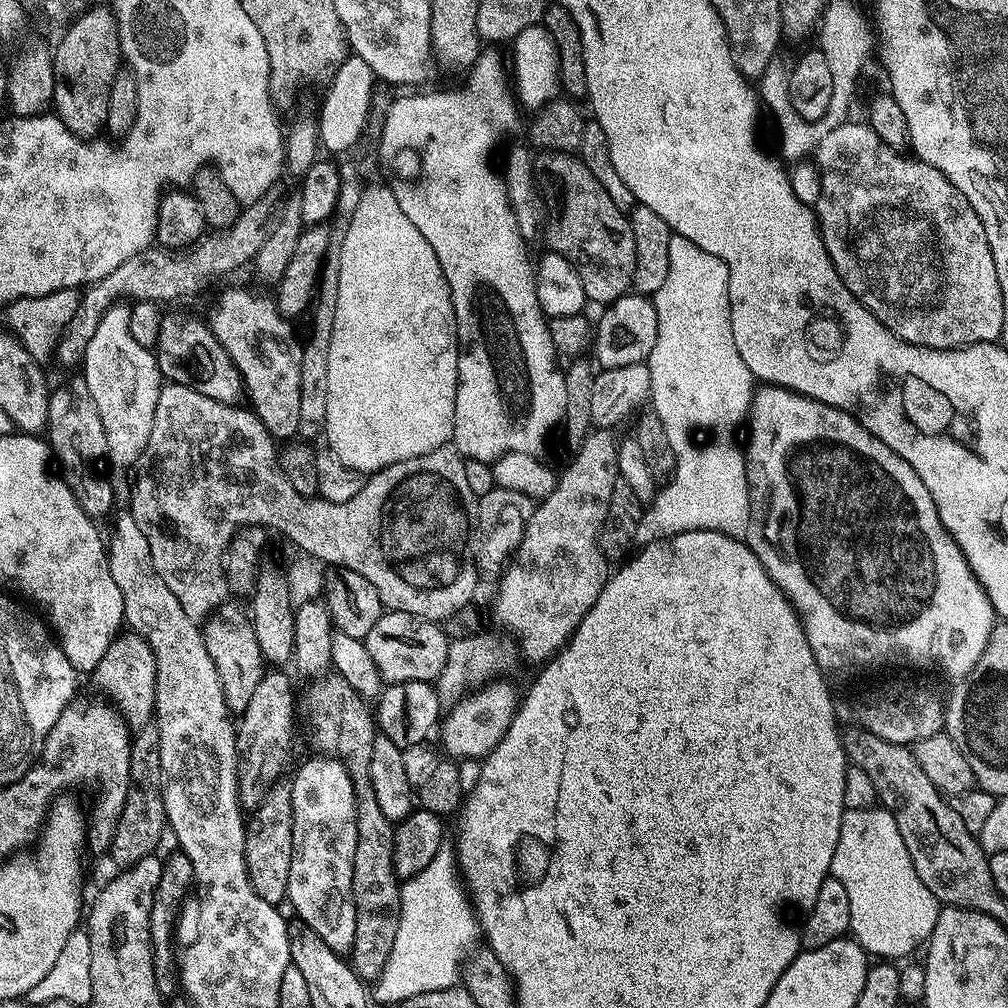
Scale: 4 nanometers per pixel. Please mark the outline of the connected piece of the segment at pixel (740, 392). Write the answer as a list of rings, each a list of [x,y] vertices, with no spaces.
[[[672,235],[670,238],[670,268],[666,270],[666,282],[654,293],[654,303],[658,314],[658,338],[654,342],[654,350],[650,350],[646,361],[650,370],[650,408],[651,411],[662,418],[662,427],[666,430],[666,439],[670,442],[670,450],[676,455],[676,471],[672,473],[668,484],[659,489],[655,500],[643,511],[638,530],[636,531],[636,544],[643,546],[652,544],[656,540],[663,540],[682,534],[683,532],[720,532],[724,536],[735,536],[737,538],[747,537],[748,523],[752,517],[750,510],[750,494],[748,493],[748,479],[746,478],[746,466],[744,465],[744,454],[741,445],[736,445],[736,427],[745,423],[746,417],[752,405],[754,395],[754,377],[752,371],[742,362],[742,354],[738,354],[738,346],[734,346],[734,330],[730,330],[730,294],[728,293],[728,267],[722,258],[714,258],[714,254],[706,254],[702,246],[694,246],[690,238],[682,238]]]

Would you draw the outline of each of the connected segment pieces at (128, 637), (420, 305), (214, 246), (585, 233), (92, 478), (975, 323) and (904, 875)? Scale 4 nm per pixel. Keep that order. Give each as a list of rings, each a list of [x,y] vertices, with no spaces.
[[[128,630],[117,635],[106,654],[102,654],[102,662],[98,662],[94,679],[129,725],[144,724],[147,720],[149,723],[153,719],[156,711],[156,663],[150,646],[135,632]]]
[[[365,187],[342,243],[338,306],[330,338],[329,389],[322,425],[322,431],[328,435],[327,447],[346,466],[365,474],[445,447],[452,439],[459,357],[452,291],[434,250],[430,250],[430,242],[402,214],[402,206],[398,206],[391,188]]]
[[[279,187],[271,188],[266,194],[262,194],[262,198],[258,198],[258,202],[241,207],[235,223],[219,233],[220,240],[204,238],[179,254],[165,251],[159,246],[150,247],[145,252],[134,254],[134,258],[126,258],[126,262],[122,262],[118,270],[106,274],[106,278],[102,278],[97,284],[87,285],[80,297],[80,305],[74,311],[74,316],[56,348],[55,359],[64,364],[79,365],[84,359],[90,338],[94,338],[96,323],[102,318],[102,314],[106,314],[106,310],[116,304],[176,300],[179,296],[188,296],[191,292],[198,291],[215,268],[232,272],[243,264],[251,265],[276,226],[278,205],[282,200],[280,191]]]
[[[540,150],[535,153],[532,161],[532,175],[538,196],[544,199],[544,208],[548,217],[543,217],[542,232],[547,251],[556,252],[562,258],[569,260],[582,282],[585,301],[592,300],[599,306],[613,304],[619,296],[629,295],[632,288],[632,274],[636,265],[636,247],[634,246],[634,230],[631,219],[614,206],[614,198],[606,194],[602,182],[590,174],[586,162],[580,160],[576,152],[549,152]]]
[[[83,382],[68,384],[49,395],[46,440],[55,463],[57,460],[65,468],[62,472],[64,485],[74,494],[78,506],[82,506],[91,520],[103,521],[103,516],[112,508],[112,484],[96,473],[96,452],[105,451],[106,438],[98,406],[94,398],[90,398],[90,390]]]
[[[847,122],[831,131],[815,148],[814,160],[820,169],[820,197],[814,211],[820,222],[820,233],[826,250],[850,294],[859,298],[898,338],[911,344],[927,348],[962,348],[966,344],[991,344],[999,341],[1002,334],[1002,298],[998,286],[998,270],[994,270],[994,254],[990,254],[990,244],[986,242],[984,224],[978,218],[976,208],[966,202],[965,196],[952,185],[946,174],[942,174],[942,170],[930,166],[927,160],[895,152],[885,140],[878,138],[878,134],[866,122]]]
[[[873,806],[845,811],[830,875],[842,882],[850,897],[850,932],[865,953],[892,962],[897,959],[895,956],[910,955],[931,936],[942,905],[922,886],[922,878],[918,878],[887,808]]]

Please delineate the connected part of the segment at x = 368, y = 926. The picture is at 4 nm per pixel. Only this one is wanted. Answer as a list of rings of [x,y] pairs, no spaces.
[[[339,674],[316,680],[304,692],[302,720],[308,727],[313,753],[340,761],[350,774],[356,791],[358,842],[354,846],[352,901],[356,904],[356,933],[350,962],[361,980],[375,981],[394,950],[394,934],[400,921],[400,885],[394,870],[394,824],[378,808],[370,782],[370,754],[373,753],[378,725],[369,701],[360,696]]]

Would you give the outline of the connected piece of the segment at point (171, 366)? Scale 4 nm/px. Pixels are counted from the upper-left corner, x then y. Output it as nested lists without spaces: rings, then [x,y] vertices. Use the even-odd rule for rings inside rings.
[[[165,319],[160,325],[160,335],[155,341],[154,351],[156,365],[165,381],[189,385],[198,394],[214,398],[214,402],[239,405],[245,399],[244,377],[205,321],[203,324],[200,320]]]

